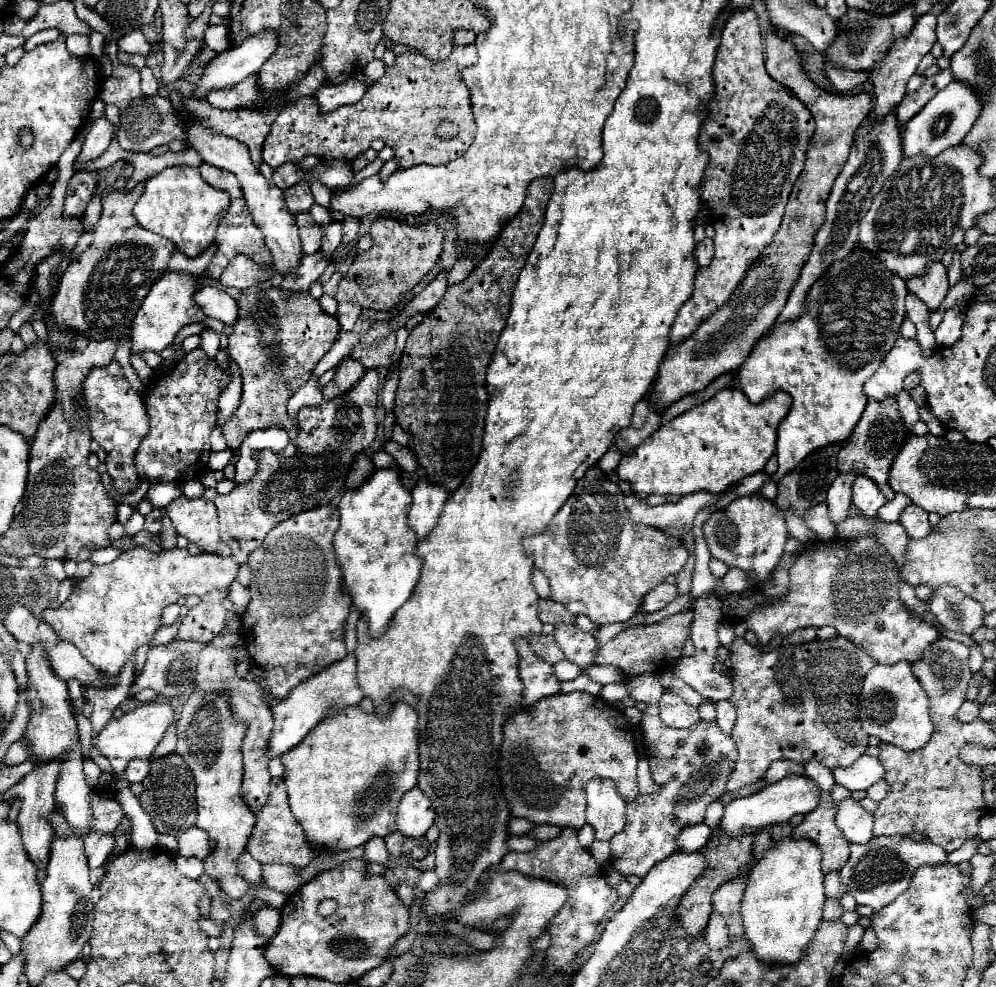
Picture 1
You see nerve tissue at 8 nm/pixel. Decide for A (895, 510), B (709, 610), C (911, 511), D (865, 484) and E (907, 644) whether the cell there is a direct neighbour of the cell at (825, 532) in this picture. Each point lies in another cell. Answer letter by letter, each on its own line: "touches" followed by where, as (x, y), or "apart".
A: apart
B: apart
C: apart
D: apart
E: touches (827, 541)

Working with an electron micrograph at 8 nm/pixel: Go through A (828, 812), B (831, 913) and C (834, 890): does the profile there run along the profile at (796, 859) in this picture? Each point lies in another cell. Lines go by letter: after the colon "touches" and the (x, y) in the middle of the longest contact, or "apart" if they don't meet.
A: touches (815, 846)
B: touches (822, 908)
C: touches (823, 887)

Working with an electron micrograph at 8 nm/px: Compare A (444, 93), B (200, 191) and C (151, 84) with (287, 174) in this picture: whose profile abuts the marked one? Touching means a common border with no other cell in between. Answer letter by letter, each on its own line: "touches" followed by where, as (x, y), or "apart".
A: touches (285, 163)
B: apart
C: apart

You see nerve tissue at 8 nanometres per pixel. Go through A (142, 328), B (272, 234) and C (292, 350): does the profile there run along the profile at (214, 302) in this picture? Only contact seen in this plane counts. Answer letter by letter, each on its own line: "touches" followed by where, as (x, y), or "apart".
A: touches (197, 303)
B: apart
C: touches (238, 311)

